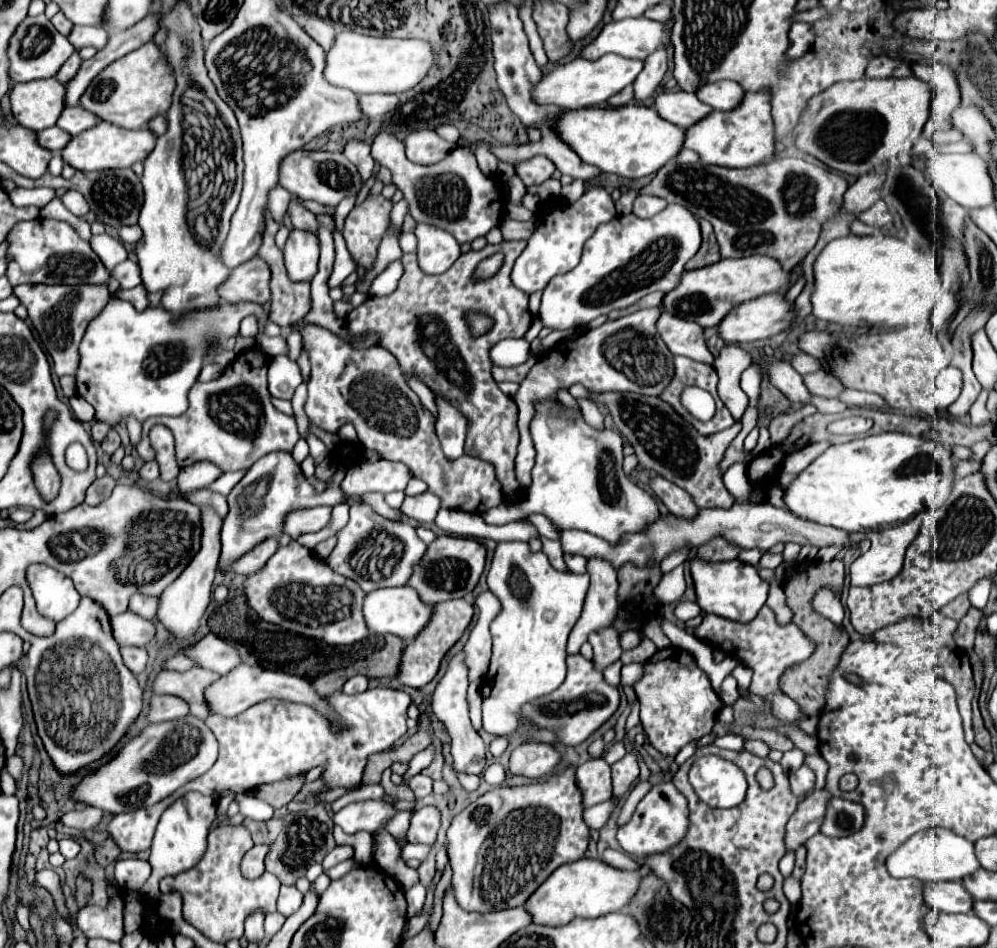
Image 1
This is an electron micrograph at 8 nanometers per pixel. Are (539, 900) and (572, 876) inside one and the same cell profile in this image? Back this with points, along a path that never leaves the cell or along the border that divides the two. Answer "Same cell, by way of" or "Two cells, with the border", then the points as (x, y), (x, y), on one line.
Same cell, by way of (571, 885)

